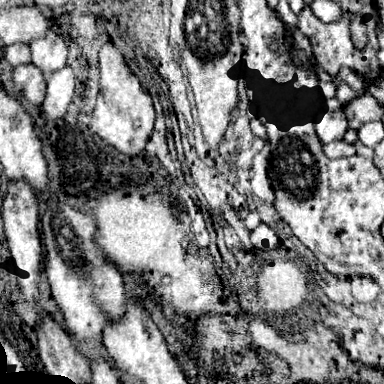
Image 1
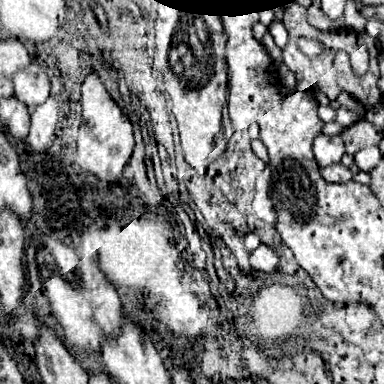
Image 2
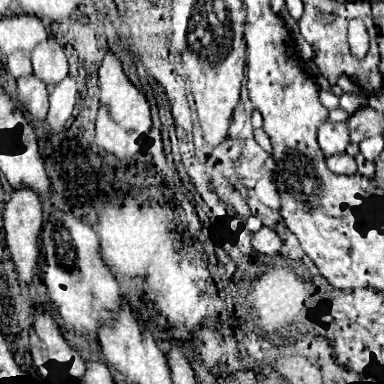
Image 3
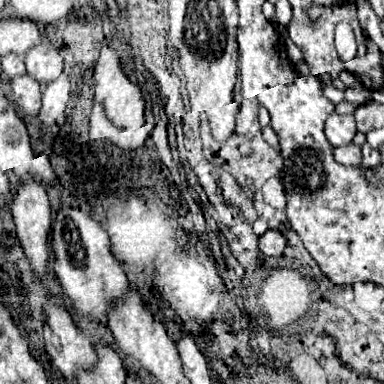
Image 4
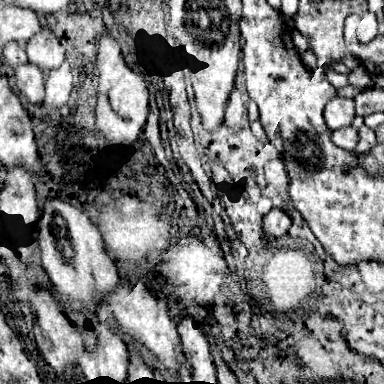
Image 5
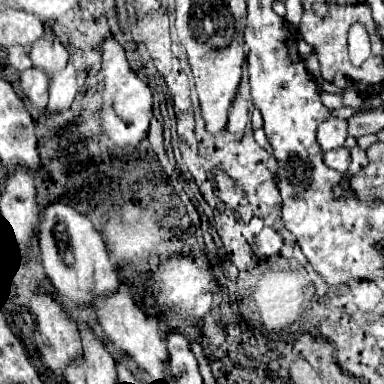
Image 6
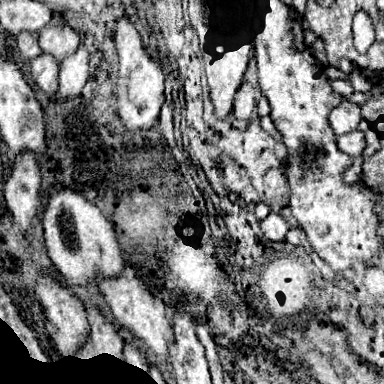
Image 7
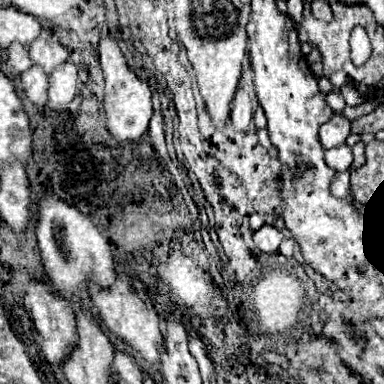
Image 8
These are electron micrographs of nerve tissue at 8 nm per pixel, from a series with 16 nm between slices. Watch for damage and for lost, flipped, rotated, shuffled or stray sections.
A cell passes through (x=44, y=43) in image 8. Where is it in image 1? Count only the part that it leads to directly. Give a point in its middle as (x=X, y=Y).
(x=50, y=54)

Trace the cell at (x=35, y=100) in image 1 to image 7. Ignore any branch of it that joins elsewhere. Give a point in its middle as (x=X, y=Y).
(x=45, y=70)

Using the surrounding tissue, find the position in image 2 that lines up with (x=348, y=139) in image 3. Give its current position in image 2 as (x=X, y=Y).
(x=344, y=150)

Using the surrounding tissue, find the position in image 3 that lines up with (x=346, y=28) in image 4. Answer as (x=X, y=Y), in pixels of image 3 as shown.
(x=359, y=24)

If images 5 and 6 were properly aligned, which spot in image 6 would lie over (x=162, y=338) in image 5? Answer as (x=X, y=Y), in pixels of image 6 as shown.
(x=152, y=357)

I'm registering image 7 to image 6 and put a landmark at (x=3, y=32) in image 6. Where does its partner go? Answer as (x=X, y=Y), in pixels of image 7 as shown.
(x=11, y=20)

